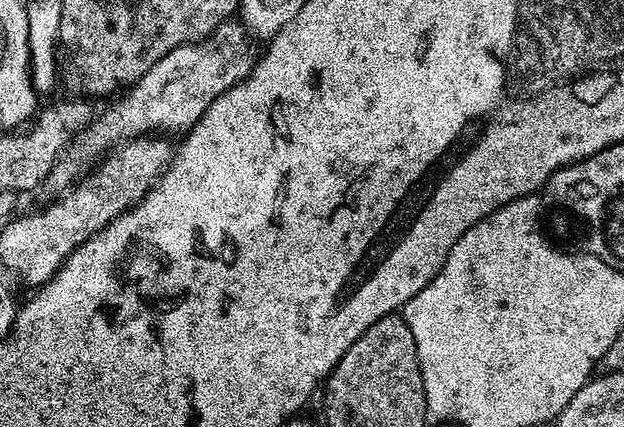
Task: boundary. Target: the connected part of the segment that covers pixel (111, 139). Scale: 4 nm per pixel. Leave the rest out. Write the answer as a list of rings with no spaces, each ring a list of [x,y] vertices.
[[[226,21],[201,42],[184,43],[181,47],[171,49],[163,61],[155,61],[155,65],[151,65],[151,69],[147,69],[147,73],[143,73],[143,77],[120,96],[122,99],[118,103],[107,108],[102,115],[100,112],[69,144],[51,173],[47,173],[44,190],[49,190],[53,197],[64,195],[110,148],[120,147],[130,139],[169,133],[165,131],[188,132],[211,105],[211,101],[249,76],[259,58],[258,48],[253,48],[249,42],[250,36],[240,22]]]

